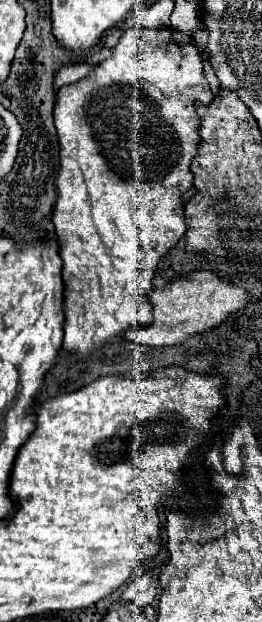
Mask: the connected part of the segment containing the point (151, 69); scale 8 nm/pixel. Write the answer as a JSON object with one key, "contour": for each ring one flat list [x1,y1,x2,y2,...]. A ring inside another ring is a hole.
{"contour":[[172,27,128,29,112,55,100,61,84,79,58,89,54,125,60,141,60,169,52,223,64,275,64,349,90,355,112,337,132,327,152,323,148,293,158,261,172,249,188,225,182,211,182,191,192,187,190,161,200,141,200,117,194,101,210,103,212,91,202,71,194,39]]}

